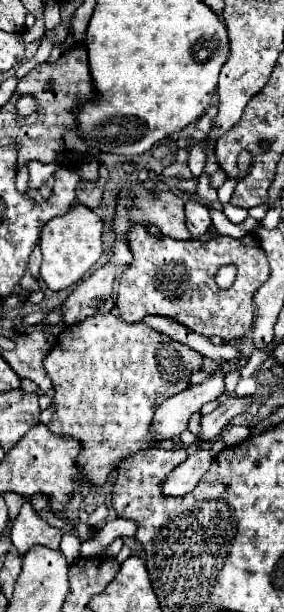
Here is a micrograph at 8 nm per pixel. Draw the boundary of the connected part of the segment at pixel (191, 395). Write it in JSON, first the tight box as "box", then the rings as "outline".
{"box":[152,369,224,441],"outline":[[[216,369],[208,375],[208,379],[200,385],[190,385],[184,393],[176,397],[168,397],[162,401],[154,413],[152,431],[156,433],[156,441],[174,439],[188,427],[188,419],[192,413],[200,411],[200,407],[208,401],[218,399],[224,393],[224,371]]]}

